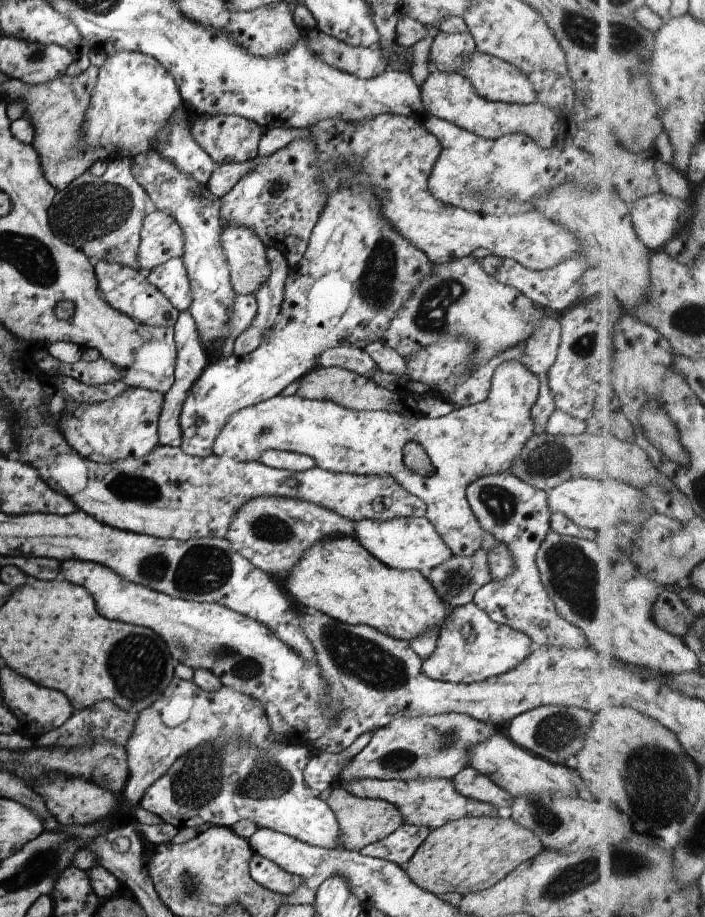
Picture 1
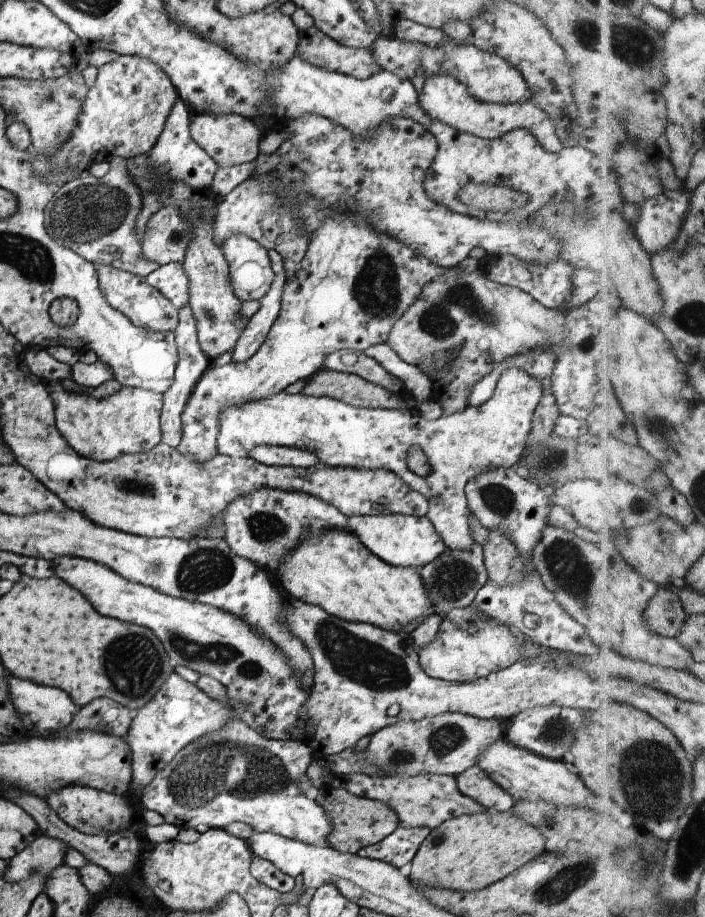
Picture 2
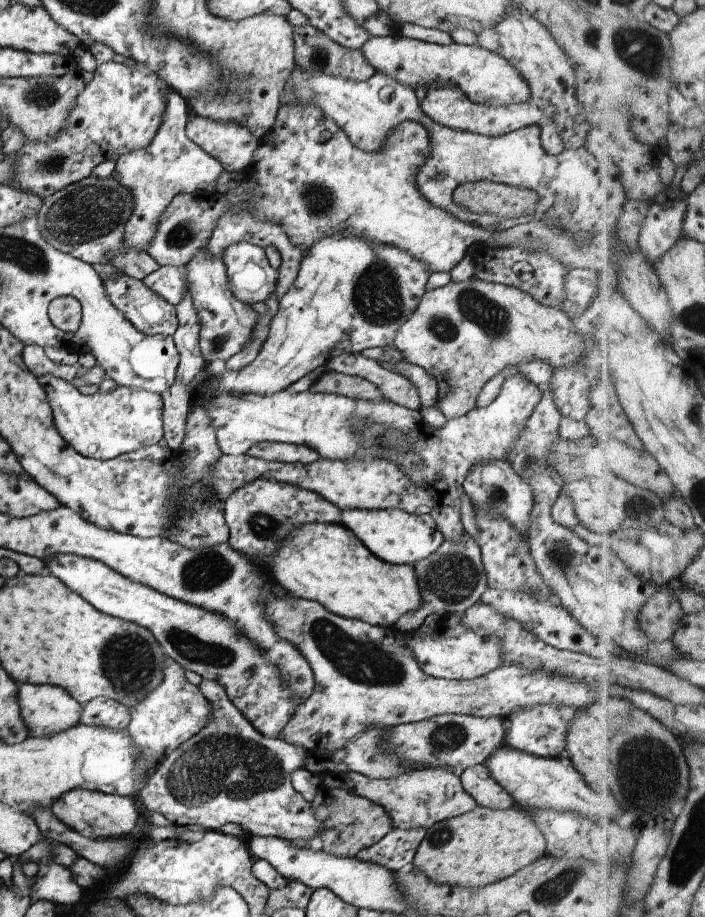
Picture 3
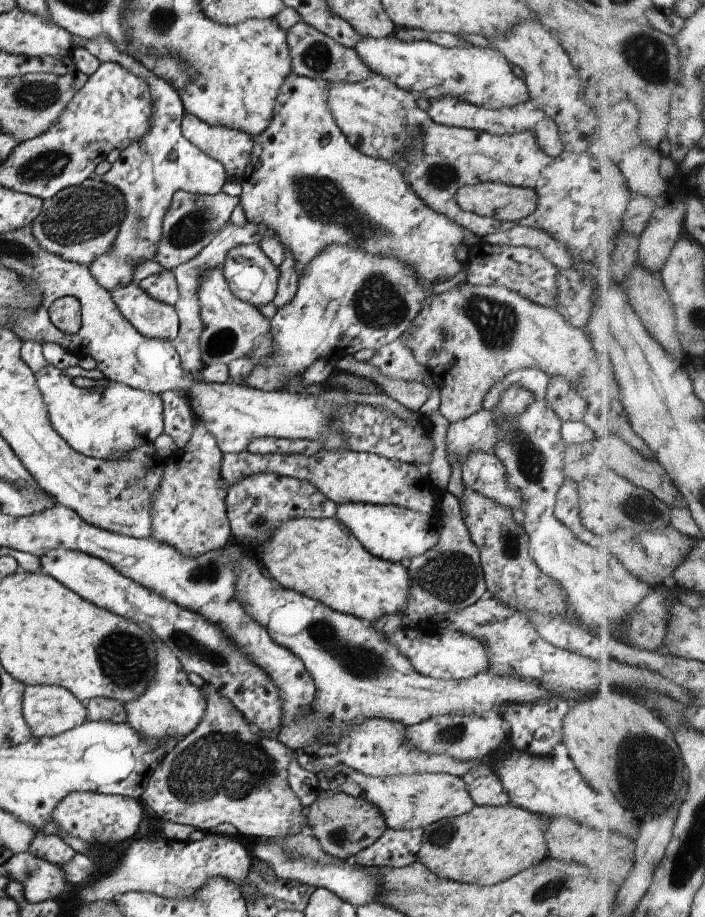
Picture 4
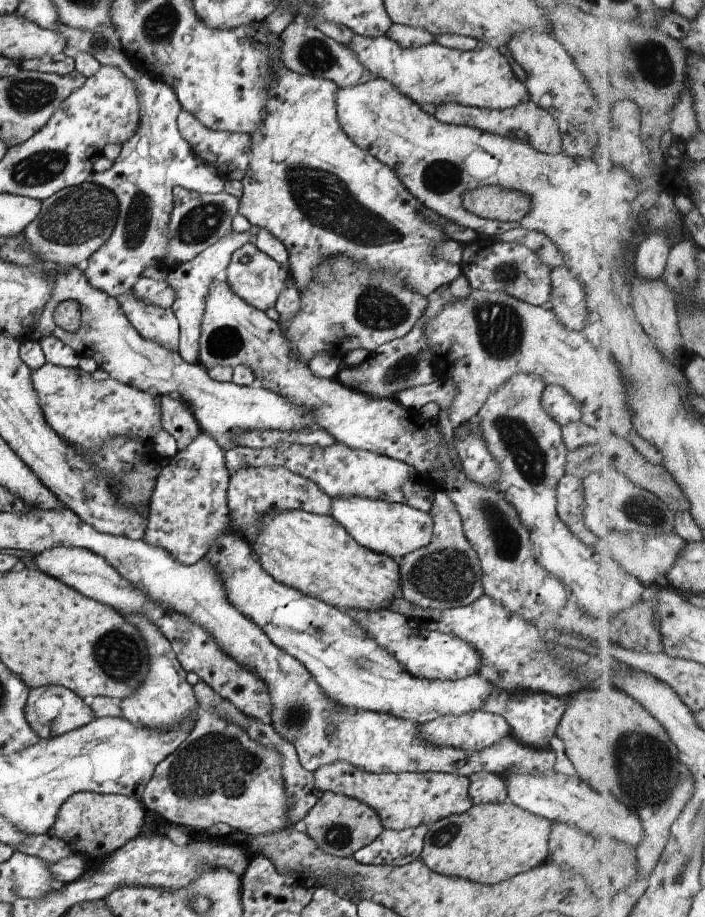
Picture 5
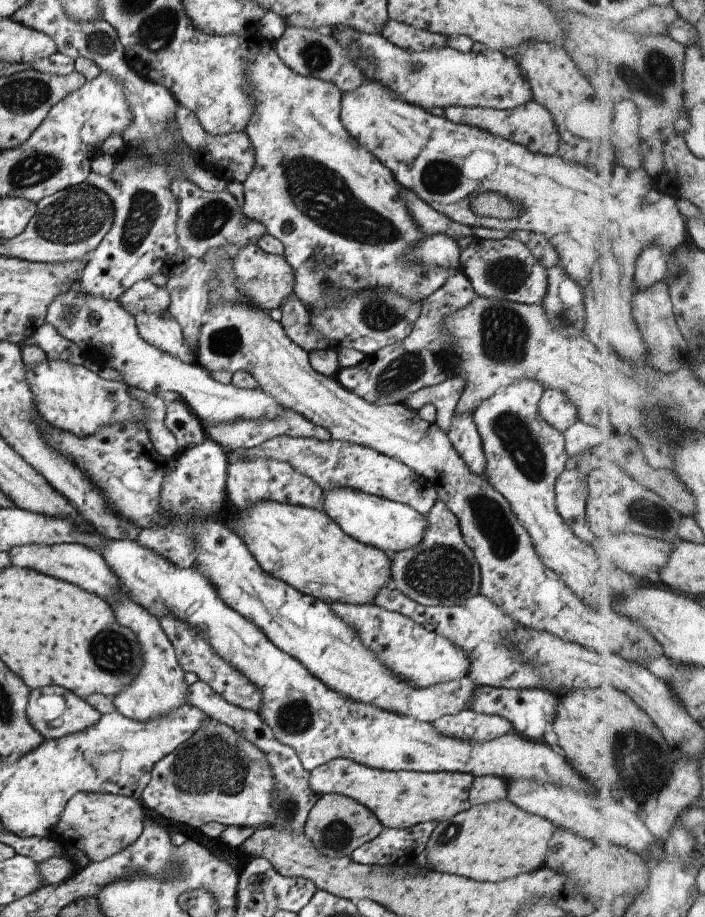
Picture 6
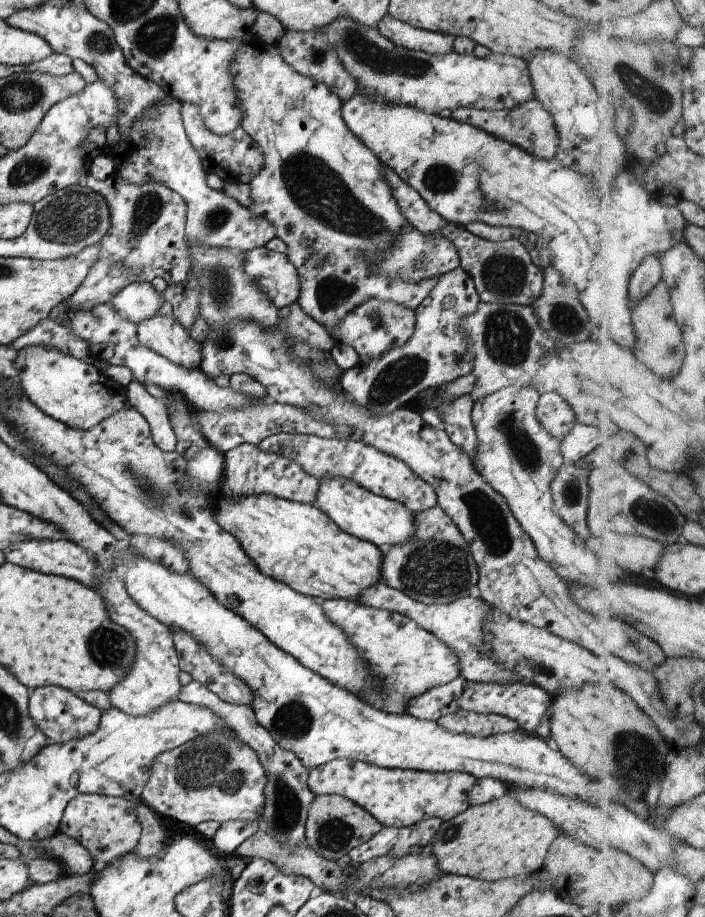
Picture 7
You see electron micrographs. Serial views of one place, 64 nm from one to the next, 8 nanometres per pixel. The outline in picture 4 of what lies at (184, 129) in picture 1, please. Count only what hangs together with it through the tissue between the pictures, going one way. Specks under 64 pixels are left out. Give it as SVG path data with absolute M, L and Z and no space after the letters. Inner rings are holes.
M72 34L72 44L86 48L101 63L119 64L130 74L146 80L146 84L150 86L150 96L154 104L152 116L150 116L150 130L146 132L146 136L142 136L142 140L124 148L119 158L111 164L110 170L99 177L104 184L110 184L118 192L122 192L122 198L126 202L126 214L120 222L120 228L110 252L98 256L92 264L88 265L94 280L104 290L112 292L114 288L126 286L134 281L134 268L138 262L155 260L158 242L162 238L164 216L169 211L176 191L184 189L198 194L216 194L222 190L228 178L220 162L206 156L182 134L180 124L186 112L178 91L170 86L169 81L148 70L130 54L120 52L106 34L94 36L90 40L84 40Z

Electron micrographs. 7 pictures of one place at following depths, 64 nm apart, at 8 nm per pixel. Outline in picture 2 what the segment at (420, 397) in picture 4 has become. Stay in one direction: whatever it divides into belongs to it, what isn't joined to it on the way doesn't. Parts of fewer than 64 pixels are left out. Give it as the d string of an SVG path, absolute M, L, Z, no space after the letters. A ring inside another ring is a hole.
M338 350L329 353L324 360L326 369L353 373L366 381L382 386L391 395L399 396L399 392L405 386L395 377L392 377L374 358L366 356L363 352L352 350Z

